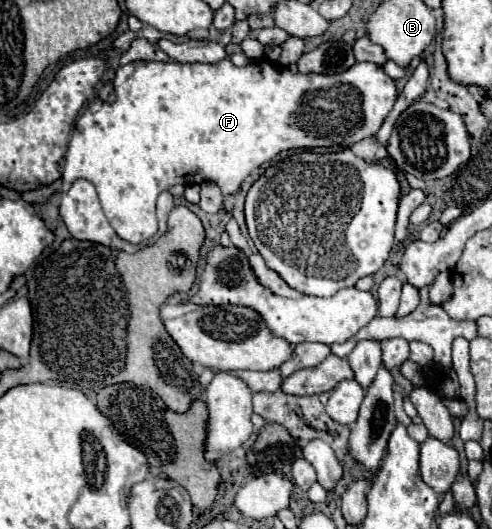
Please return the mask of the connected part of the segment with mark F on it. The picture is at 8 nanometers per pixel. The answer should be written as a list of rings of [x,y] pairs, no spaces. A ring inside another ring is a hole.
[[[228,57],[218,61],[218,63],[162,63],[162,61],[132,61],[128,65],[120,65],[116,69],[116,101],[112,105],[108,105],[106,101],[94,99],[82,113],[82,117],[76,121],[74,127],[74,135],[72,141],[68,145],[68,153],[66,153],[66,163],[64,163],[64,171],[62,171],[62,193],[70,189],[70,185],[76,179],[86,179],[90,181],[100,197],[104,215],[108,217],[110,225],[114,227],[114,231],[130,241],[130,243],[142,243],[146,239],[150,239],[156,231],[158,231],[158,221],[156,221],[156,197],[160,191],[170,189],[176,183],[184,183],[184,179],[194,179],[196,183],[200,181],[214,181],[218,183],[218,187],[222,189],[224,195],[232,195],[240,189],[242,181],[254,171],[258,169],[262,163],[272,161],[280,151],[288,151],[288,149],[314,149],[314,147],[350,147],[370,135],[374,135],[382,121],[386,119],[386,115],[392,111],[392,105],[396,101],[396,85],[394,81],[382,71],[380,65],[376,63],[354,63],[354,67],[338,73],[338,75],[318,75],[318,73],[310,73],[310,75],[302,75],[302,73],[292,73],[290,69],[282,69],[276,63],[268,61],[268,59],[256,59],[250,61],[246,67],[236,67]],[[310,91],[322,91],[320,97],[312,99],[308,105],[304,105],[304,93]]]

